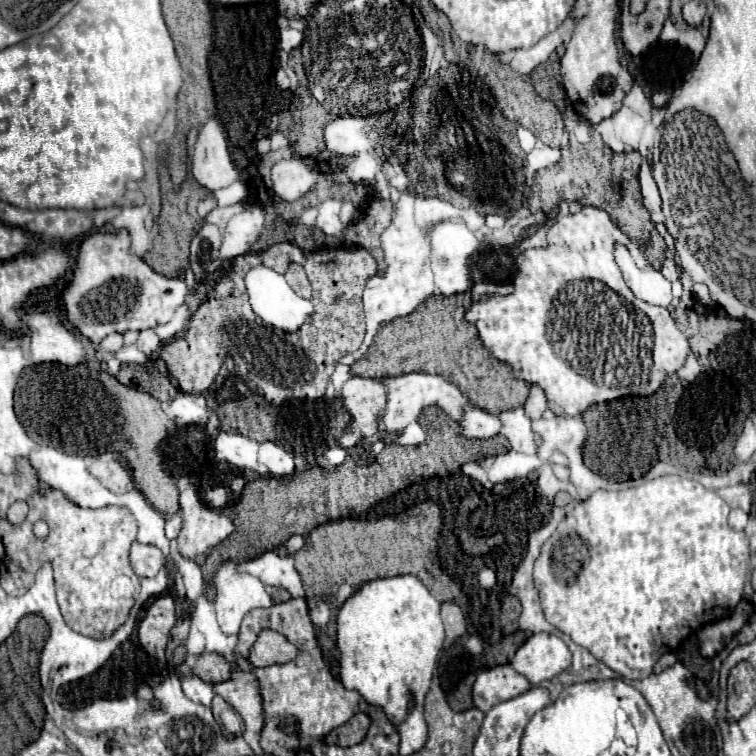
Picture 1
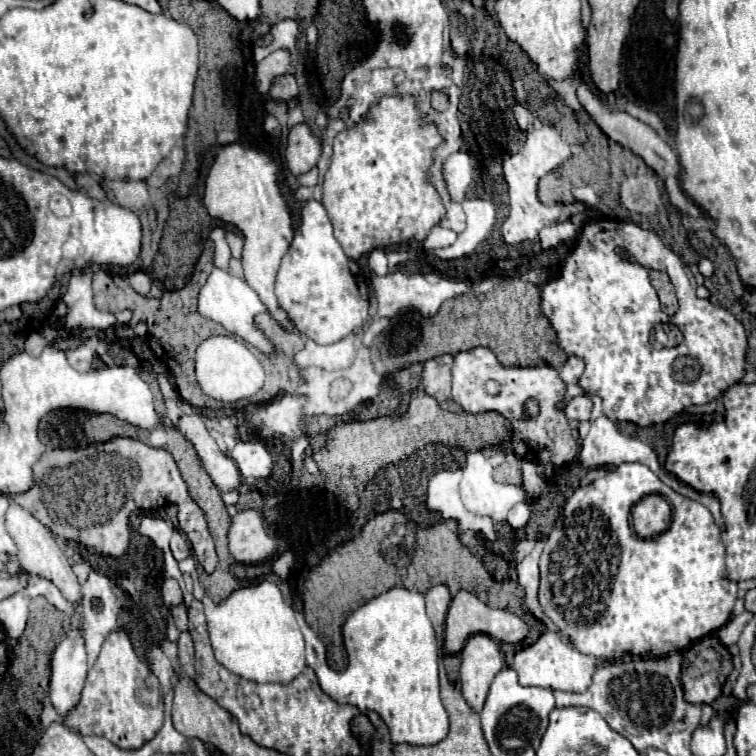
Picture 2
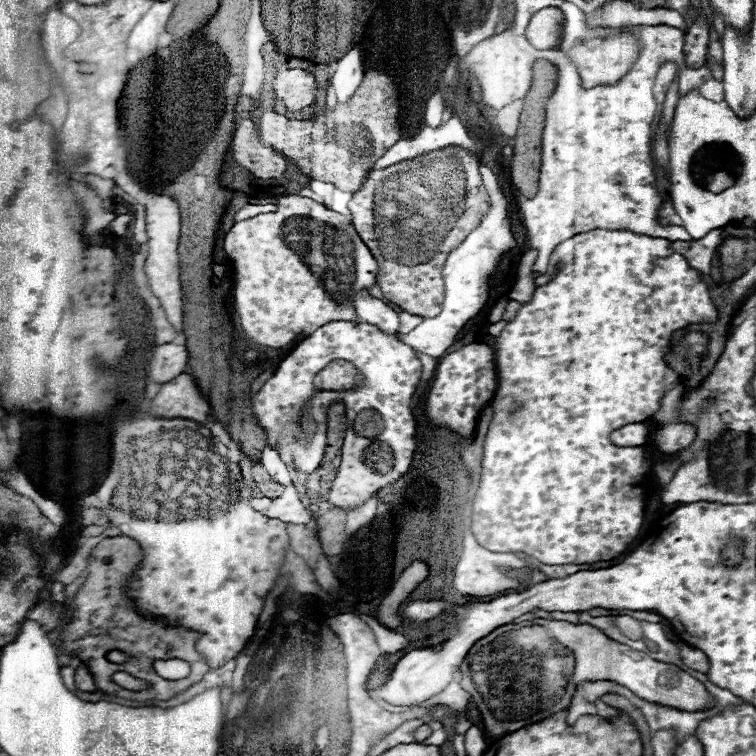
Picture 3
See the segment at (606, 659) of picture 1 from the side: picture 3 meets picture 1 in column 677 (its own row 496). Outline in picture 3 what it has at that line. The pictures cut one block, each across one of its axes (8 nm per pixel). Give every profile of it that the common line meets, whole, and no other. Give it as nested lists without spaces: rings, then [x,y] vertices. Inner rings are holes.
[[[598,228],[560,242],[550,256],[546,274],[550,276],[550,282],[534,290],[532,300],[522,304],[516,318],[510,320],[502,334],[496,338],[498,390],[494,400],[490,402],[494,416],[490,420],[488,436],[484,440],[482,474],[476,490],[476,500],[472,506],[472,532],[476,540],[490,552],[524,552],[544,564],[592,564],[620,556],[636,540],[644,522],[646,498],[628,494],[632,494],[634,488],[644,486],[642,480],[648,476],[654,464],[654,452],[648,445],[623,448],[614,446],[610,442],[610,432],[630,422],[648,420],[660,410],[660,400],[678,382],[678,374],[666,362],[672,334],[692,324],[714,324],[718,320],[718,312],[712,304],[708,286],[704,284],[702,276],[688,266],[682,254],[672,250],[670,240],[640,236],[628,230]]]

